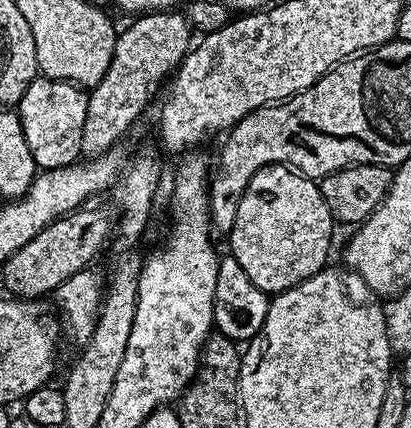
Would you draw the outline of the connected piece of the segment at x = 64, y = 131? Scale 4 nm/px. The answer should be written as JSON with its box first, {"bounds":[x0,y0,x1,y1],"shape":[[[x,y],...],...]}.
{"bounds":[18,75,88,170],"shape":[[[37,75],[26,87],[22,99],[18,102],[18,112],[22,123],[22,135],[26,135],[26,143],[30,147],[30,155],[34,155],[37,170],[57,169],[74,165],[82,157],[82,127],[86,127],[86,107],[88,93],[72,81],[59,81],[43,75]]]}

